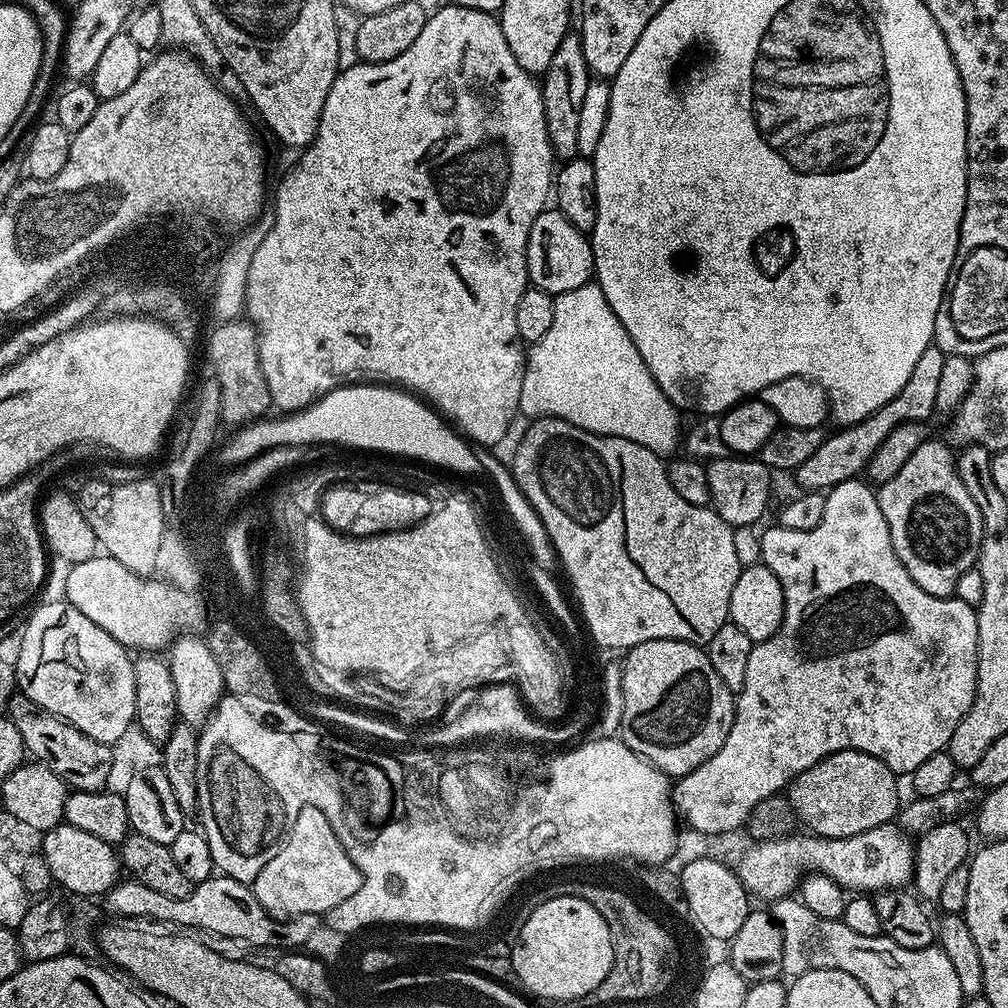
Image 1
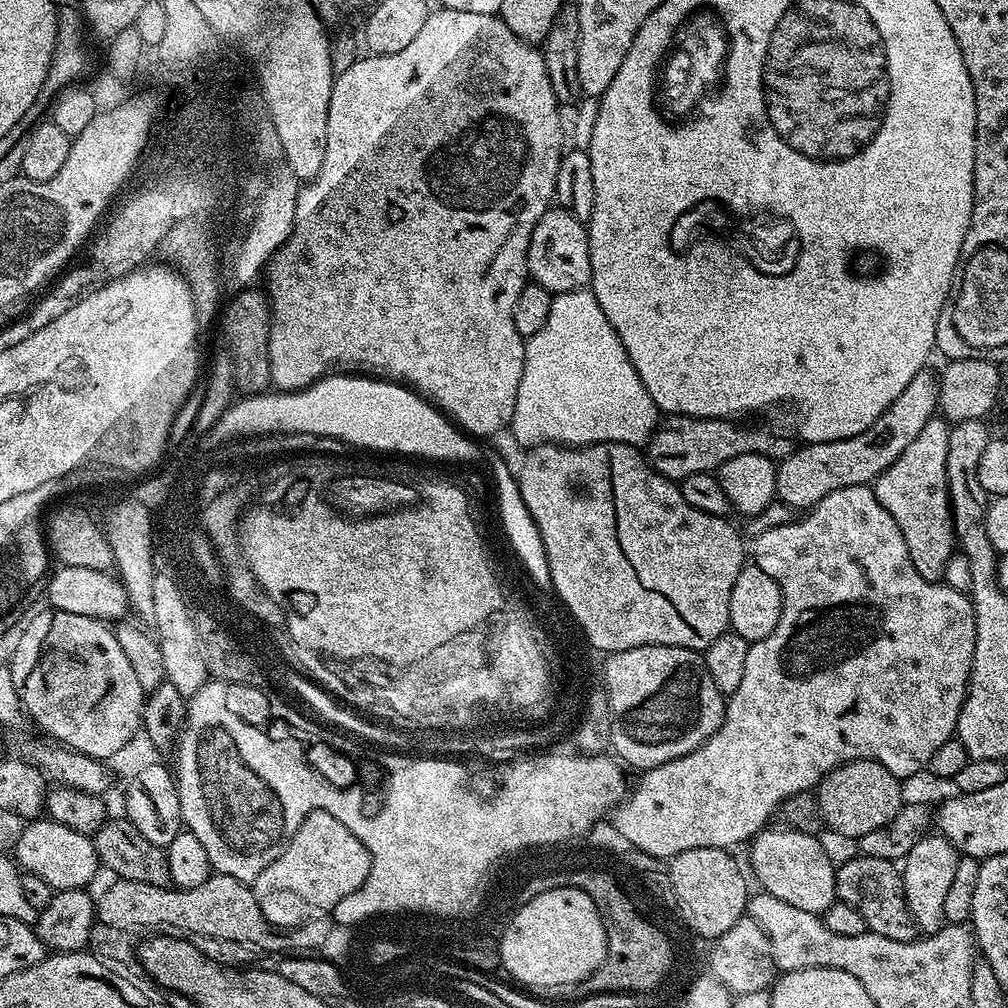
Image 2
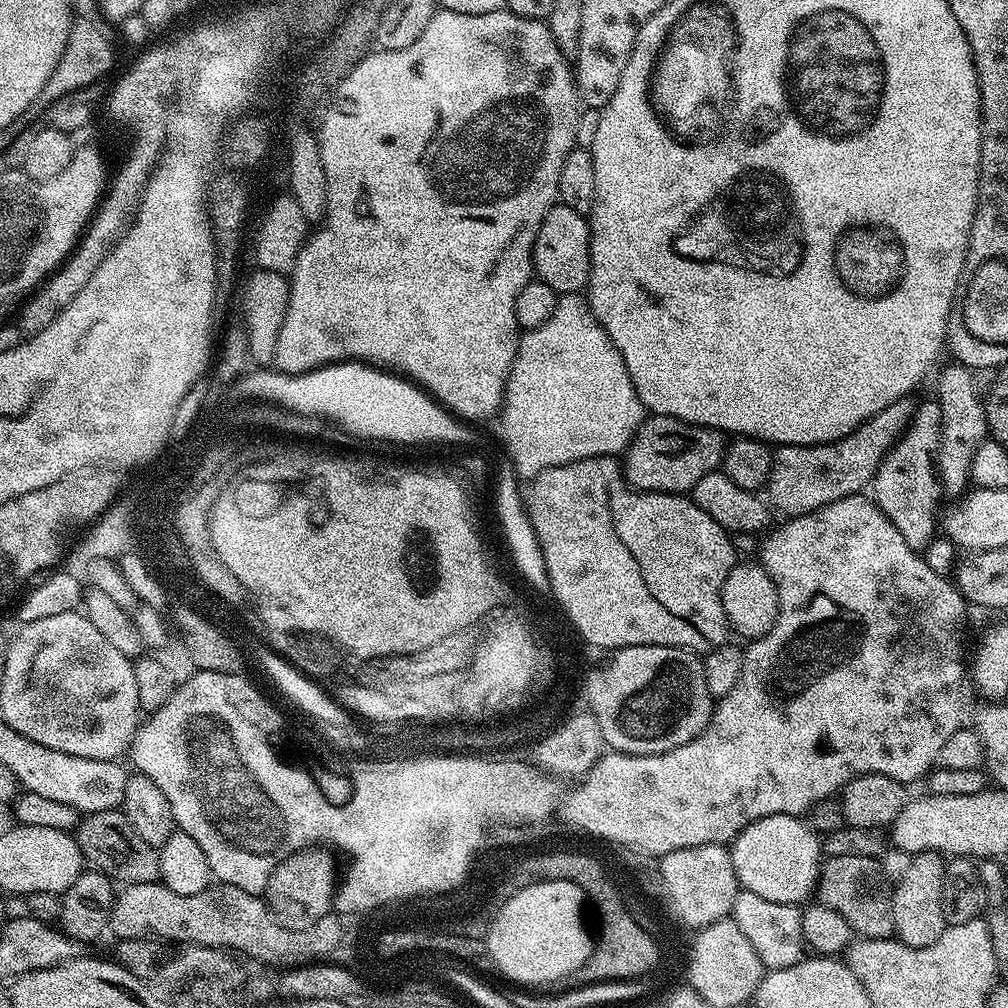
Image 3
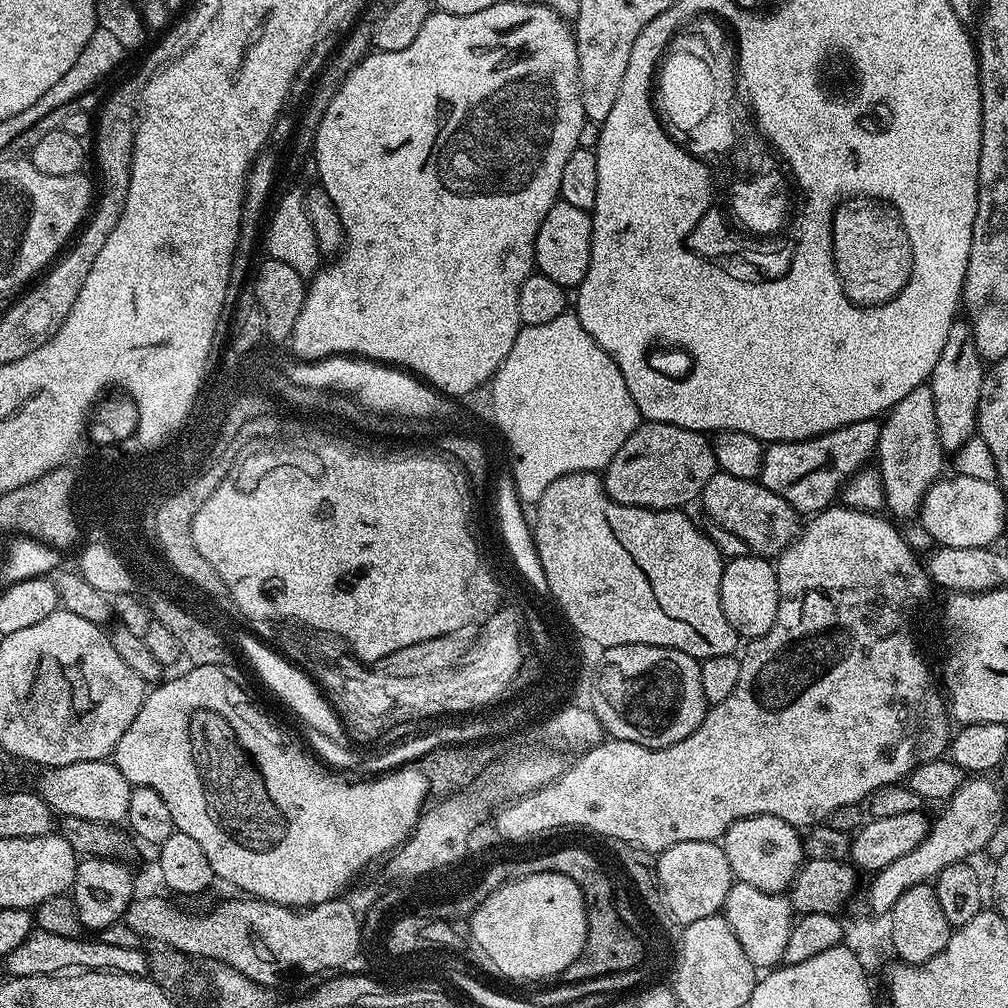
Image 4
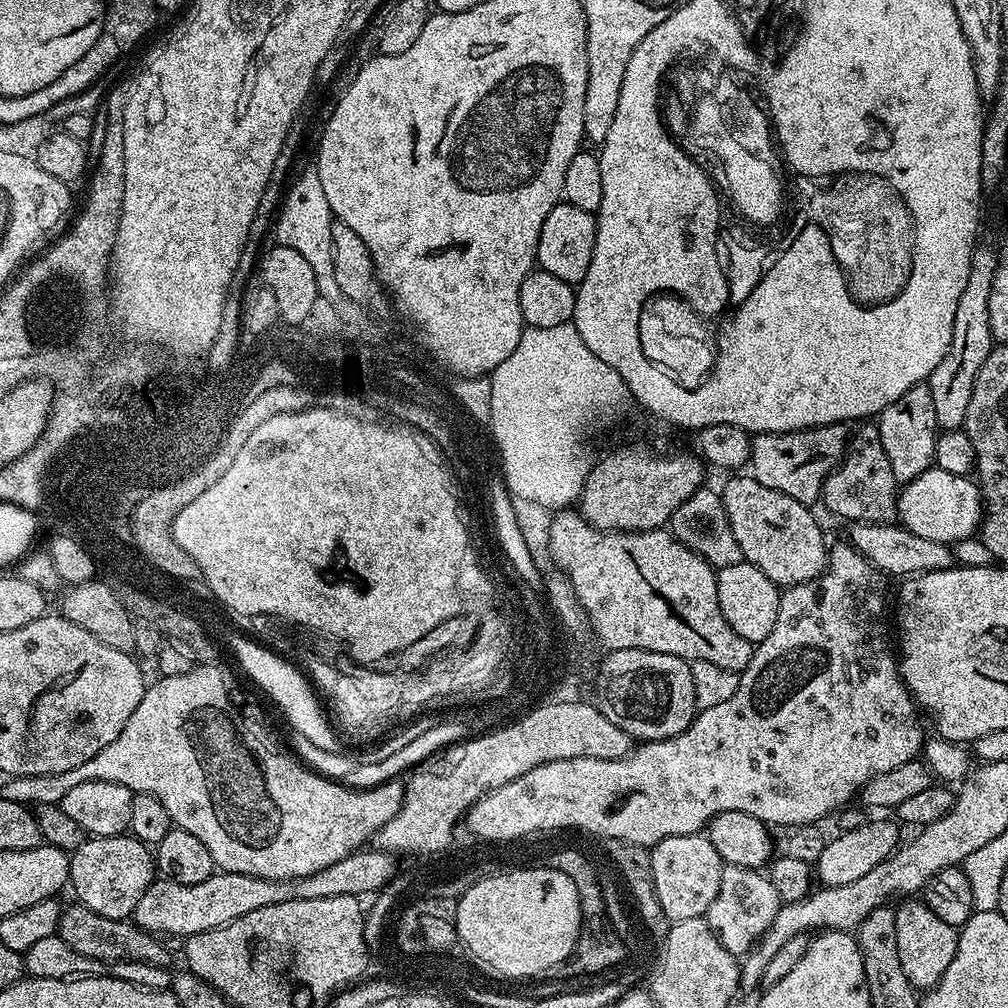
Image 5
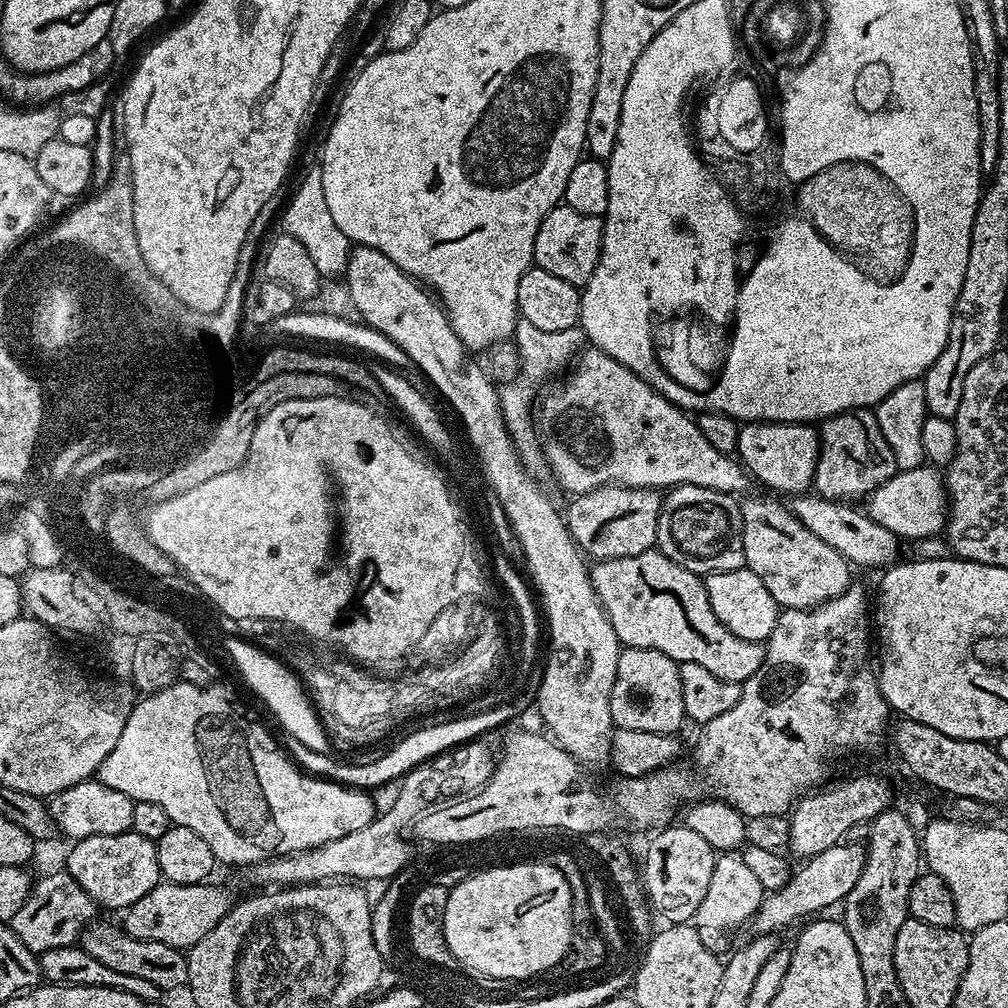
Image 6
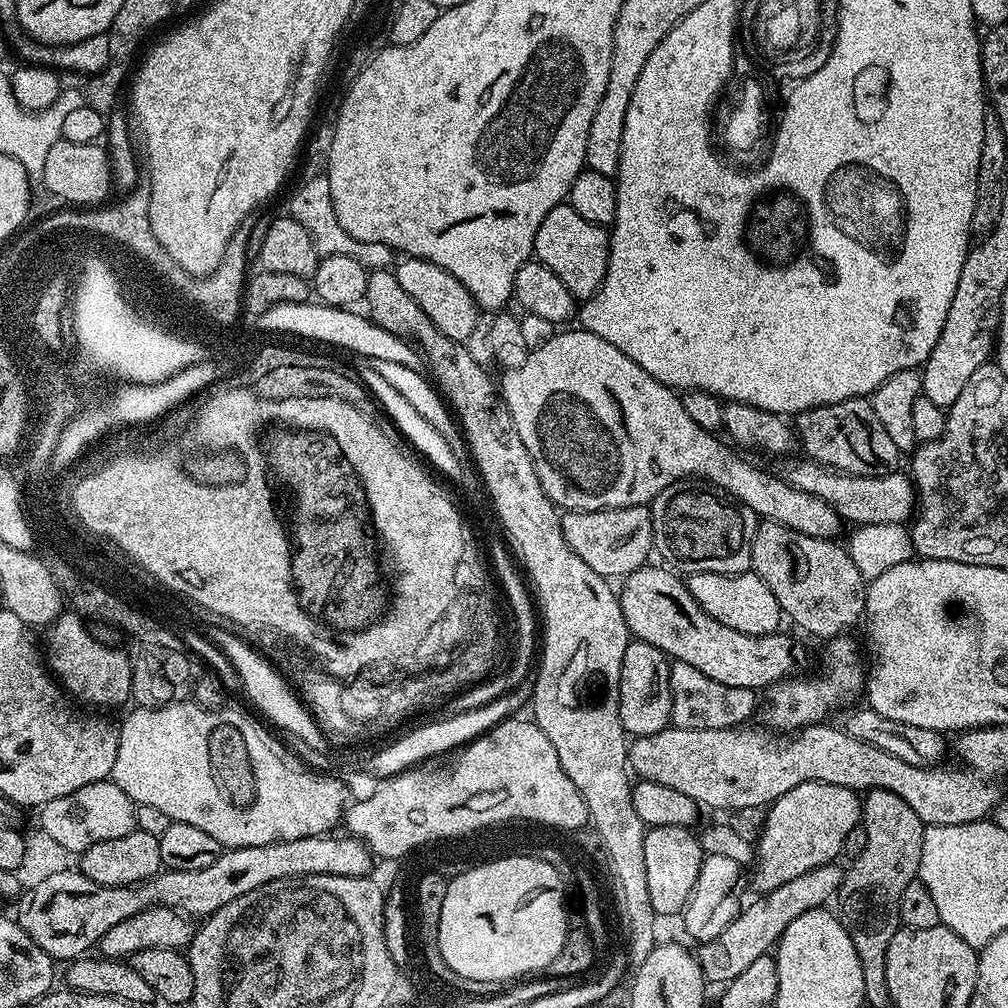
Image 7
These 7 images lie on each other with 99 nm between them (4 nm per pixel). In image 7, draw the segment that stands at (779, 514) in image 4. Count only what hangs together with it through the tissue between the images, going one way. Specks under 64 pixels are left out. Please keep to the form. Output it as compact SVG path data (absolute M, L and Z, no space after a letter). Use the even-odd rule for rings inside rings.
M778 522L757 523L751 571L770 586L781 613L804 632L823 638L843 636L863 617L866 581L847 549L837 541L810 538L810 534L798 534L798 530L778 526Z

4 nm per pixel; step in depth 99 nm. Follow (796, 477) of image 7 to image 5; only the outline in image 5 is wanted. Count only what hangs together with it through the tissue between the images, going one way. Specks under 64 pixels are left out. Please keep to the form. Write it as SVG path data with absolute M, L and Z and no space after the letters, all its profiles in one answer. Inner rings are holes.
M933 466L899 489L896 514L902 527L918 534L918 538L930 538L930 542L952 546L957 540L977 535L984 515L980 485L967 475L955 476Z

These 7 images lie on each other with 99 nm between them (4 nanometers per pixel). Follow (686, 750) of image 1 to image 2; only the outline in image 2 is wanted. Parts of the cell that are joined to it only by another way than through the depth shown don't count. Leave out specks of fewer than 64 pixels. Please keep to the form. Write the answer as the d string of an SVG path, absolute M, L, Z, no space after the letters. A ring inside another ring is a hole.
M651 644L613 652L605 660L608 661L604 664L602 691L608 695L612 715L610 748L629 769L657 768L674 758L682 758L705 744L716 733L718 726L722 726L726 696L718 690L718 686L714 686L714 678L710 678L710 670L706 670L706 662L699 651Z

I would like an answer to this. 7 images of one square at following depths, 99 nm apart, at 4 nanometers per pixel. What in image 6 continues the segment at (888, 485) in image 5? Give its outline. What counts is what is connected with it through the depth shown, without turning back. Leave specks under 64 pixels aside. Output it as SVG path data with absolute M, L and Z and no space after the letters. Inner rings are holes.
M854 408L850 412L839 412L837 416L830 416L823 421L818 431L820 453L812 479L815 495L828 500L860 502L878 490L878 486L896 476L898 469L894 453L890 451L886 438L882 438L875 411Z

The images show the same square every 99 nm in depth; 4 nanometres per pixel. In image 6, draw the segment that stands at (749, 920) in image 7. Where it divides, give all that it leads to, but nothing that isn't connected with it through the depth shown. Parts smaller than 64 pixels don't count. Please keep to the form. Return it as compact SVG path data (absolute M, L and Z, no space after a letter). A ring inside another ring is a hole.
M841 842L822 850L822 854L814 854L803 861L800 869L789 875L786 886L776 892L765 895L762 906L755 914L754 925L757 933L777 933L778 928L784 928L795 922L799 916L811 917L820 914L823 908L839 905L854 890L854 882L862 874L864 865L864 844Z

